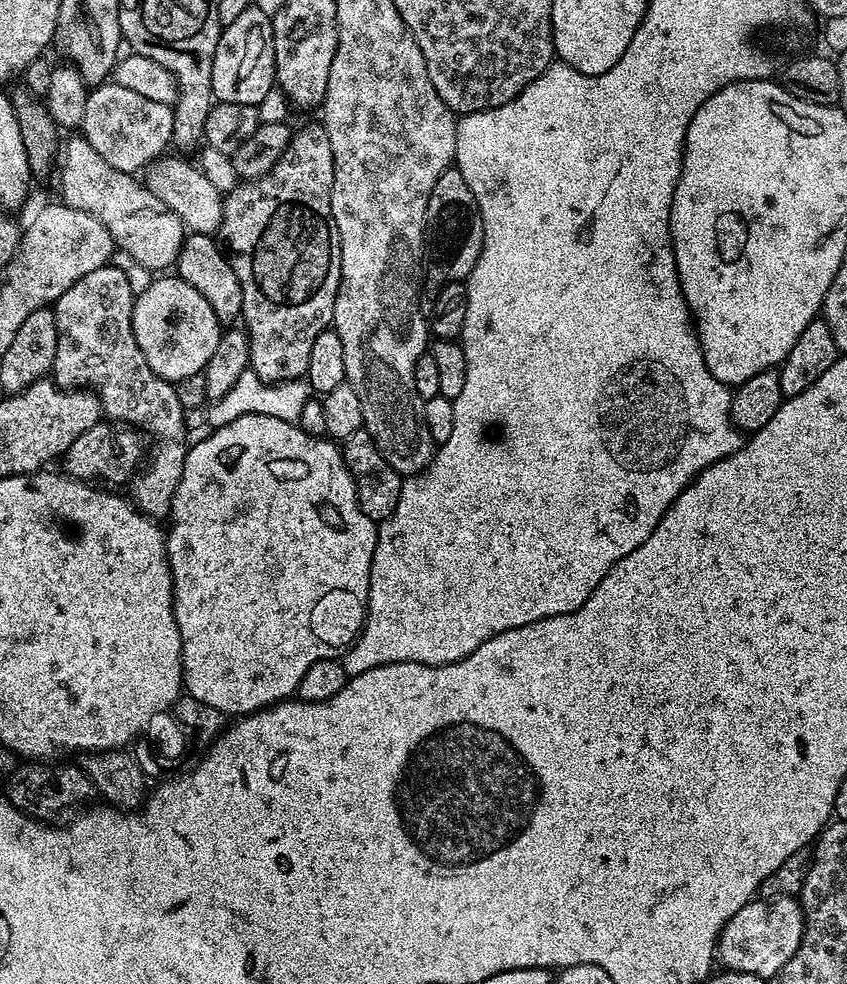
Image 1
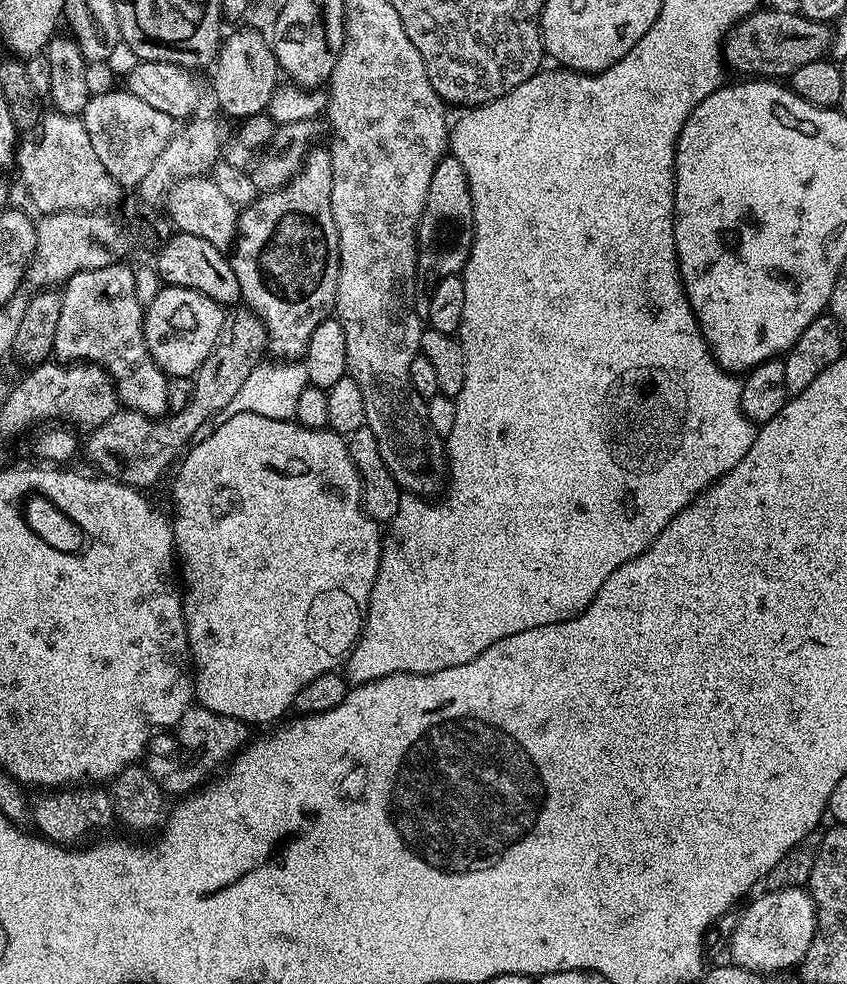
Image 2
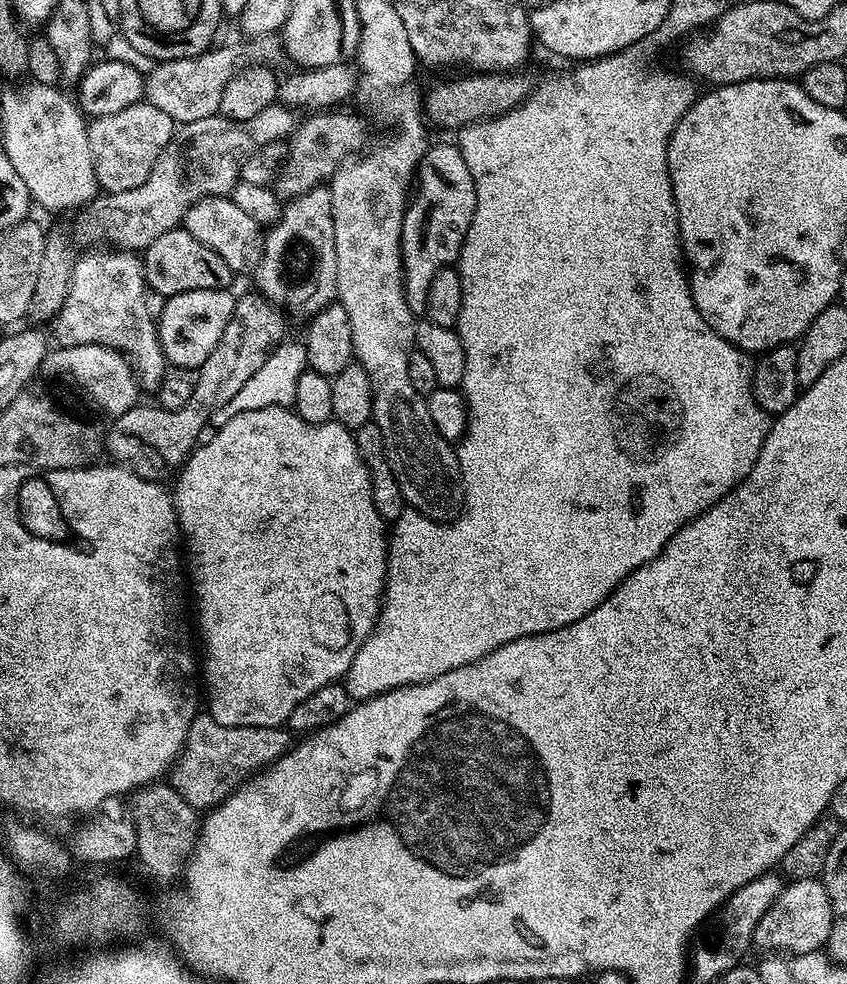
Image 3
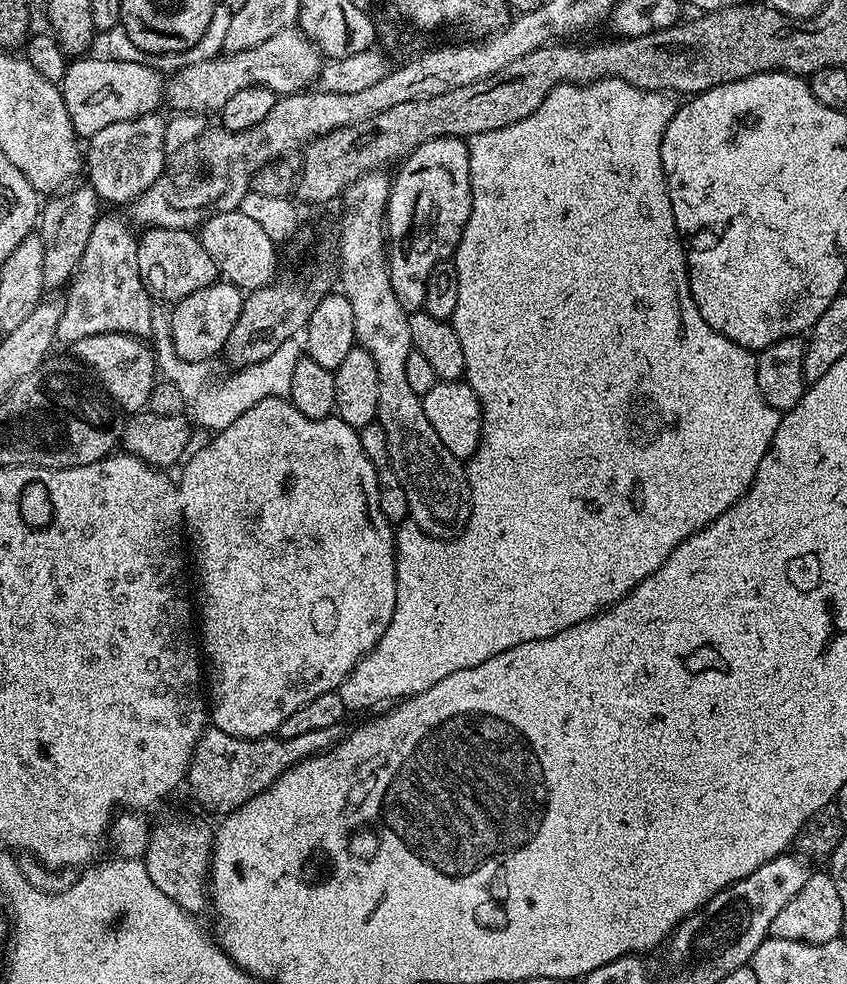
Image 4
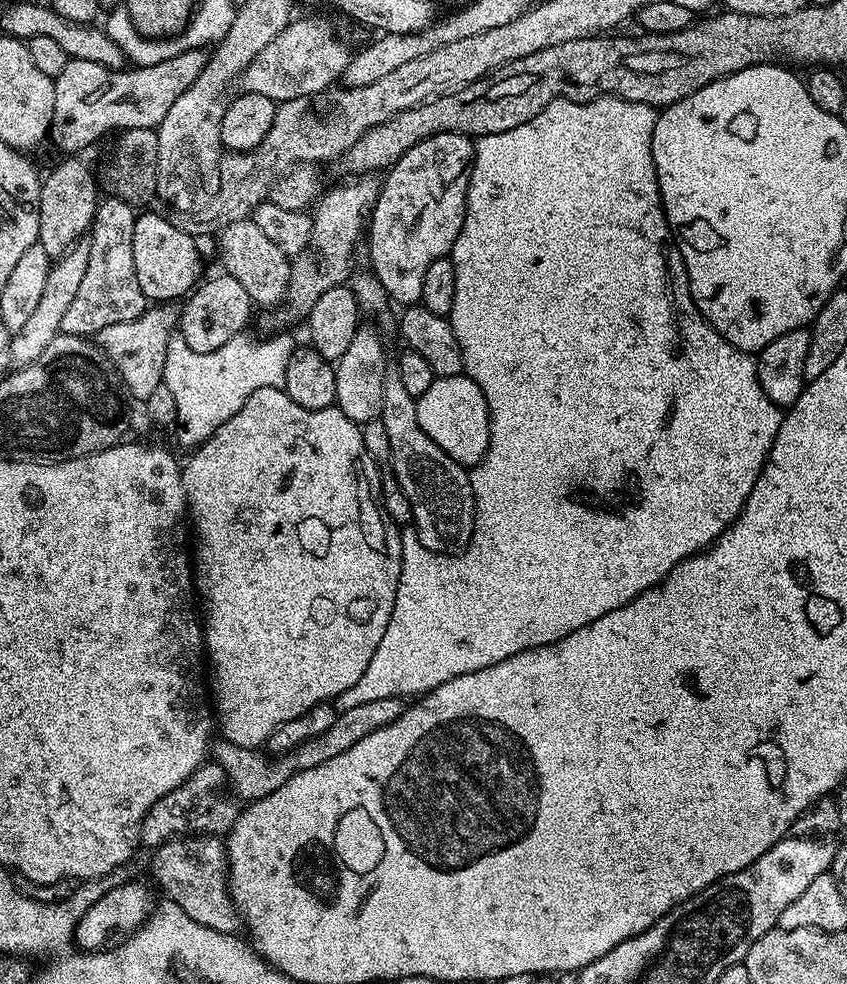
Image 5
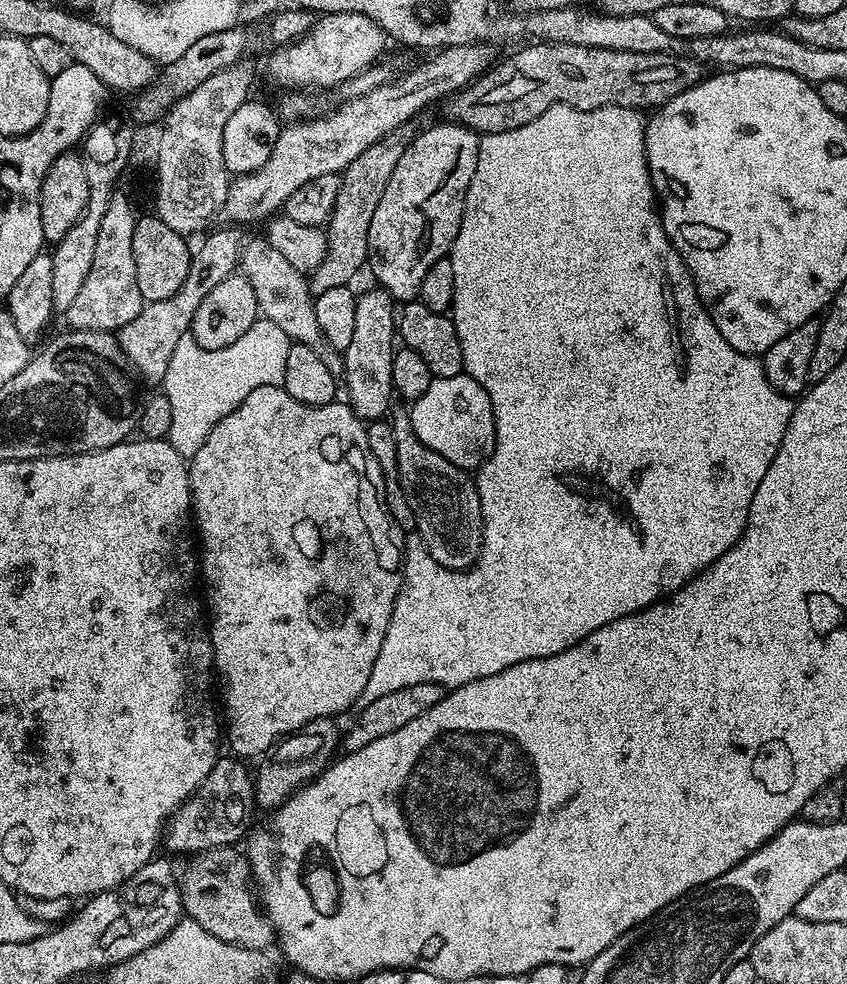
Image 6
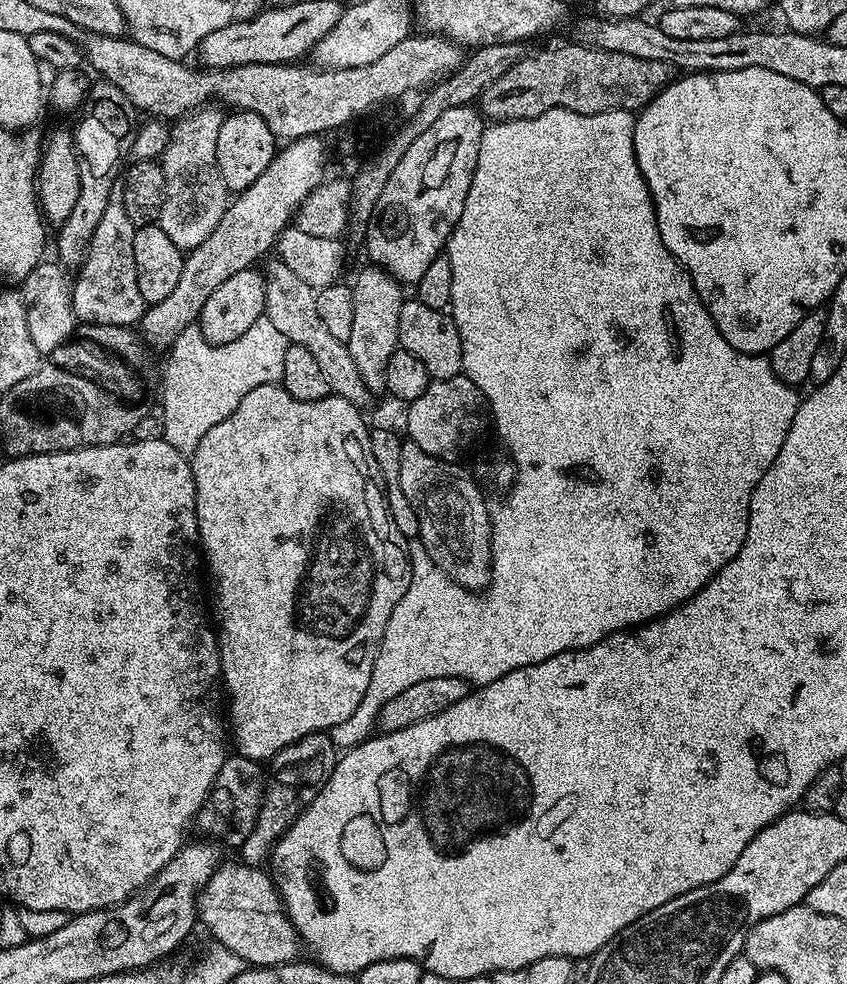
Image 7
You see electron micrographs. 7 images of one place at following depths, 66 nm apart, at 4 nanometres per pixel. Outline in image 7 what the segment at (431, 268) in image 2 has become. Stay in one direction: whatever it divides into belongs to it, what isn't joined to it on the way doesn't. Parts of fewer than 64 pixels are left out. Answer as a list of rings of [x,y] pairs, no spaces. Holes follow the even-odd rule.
[[[475,107],[446,110],[430,130],[418,134],[374,206],[363,233],[364,248],[373,265],[383,268],[401,285],[414,286],[448,246],[448,239],[462,218],[466,194],[478,162],[478,146],[486,127],[485,117]]]

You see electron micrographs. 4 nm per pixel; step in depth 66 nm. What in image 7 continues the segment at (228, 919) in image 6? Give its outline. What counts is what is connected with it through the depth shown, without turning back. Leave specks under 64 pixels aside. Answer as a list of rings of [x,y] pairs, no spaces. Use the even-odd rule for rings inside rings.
[[[221,863],[200,889],[196,897],[199,923],[208,927],[219,947],[238,954],[245,965],[273,968],[275,964],[293,963],[302,952],[302,941],[295,926],[288,921],[275,879],[263,867],[235,863]]]

